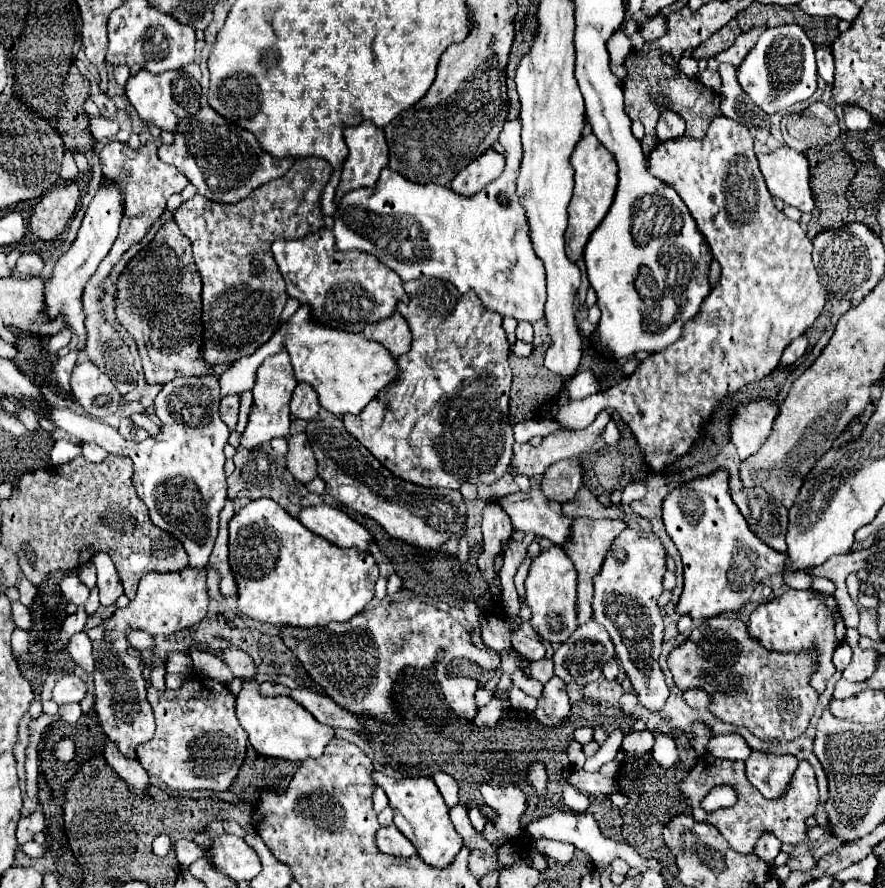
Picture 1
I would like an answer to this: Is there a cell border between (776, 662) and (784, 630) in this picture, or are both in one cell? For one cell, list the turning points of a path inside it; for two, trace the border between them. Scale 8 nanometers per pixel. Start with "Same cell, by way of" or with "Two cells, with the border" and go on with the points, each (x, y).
Two cells, with the border (754, 638), (755, 640), (759, 641), (759, 644), (763, 645), (763, 648), (769, 649), (770, 651), (777, 651), (780, 653), (807, 652)

